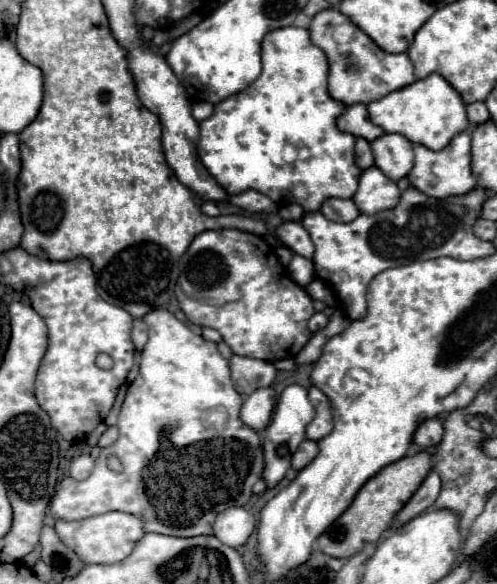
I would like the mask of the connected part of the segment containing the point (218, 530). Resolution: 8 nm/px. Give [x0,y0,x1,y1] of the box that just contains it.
[213,508,255,546]

